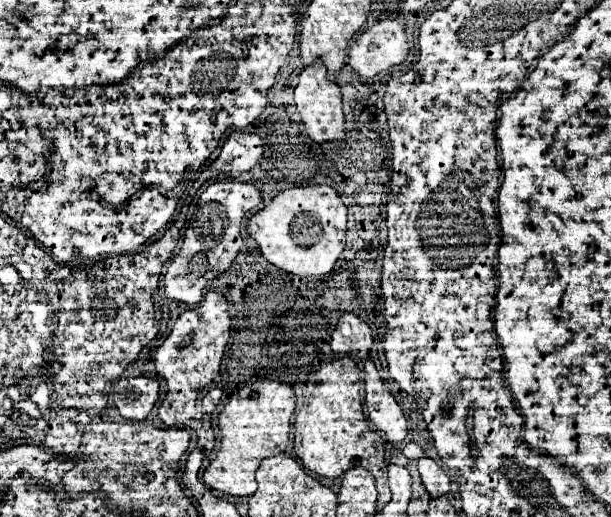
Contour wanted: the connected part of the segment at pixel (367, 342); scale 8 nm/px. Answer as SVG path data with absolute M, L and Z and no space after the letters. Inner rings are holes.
M347 312L339 318L339 324L331 338L333 352L341 352L341 354L367 352L371 350L371 344L373 344L371 328L357 314Z

